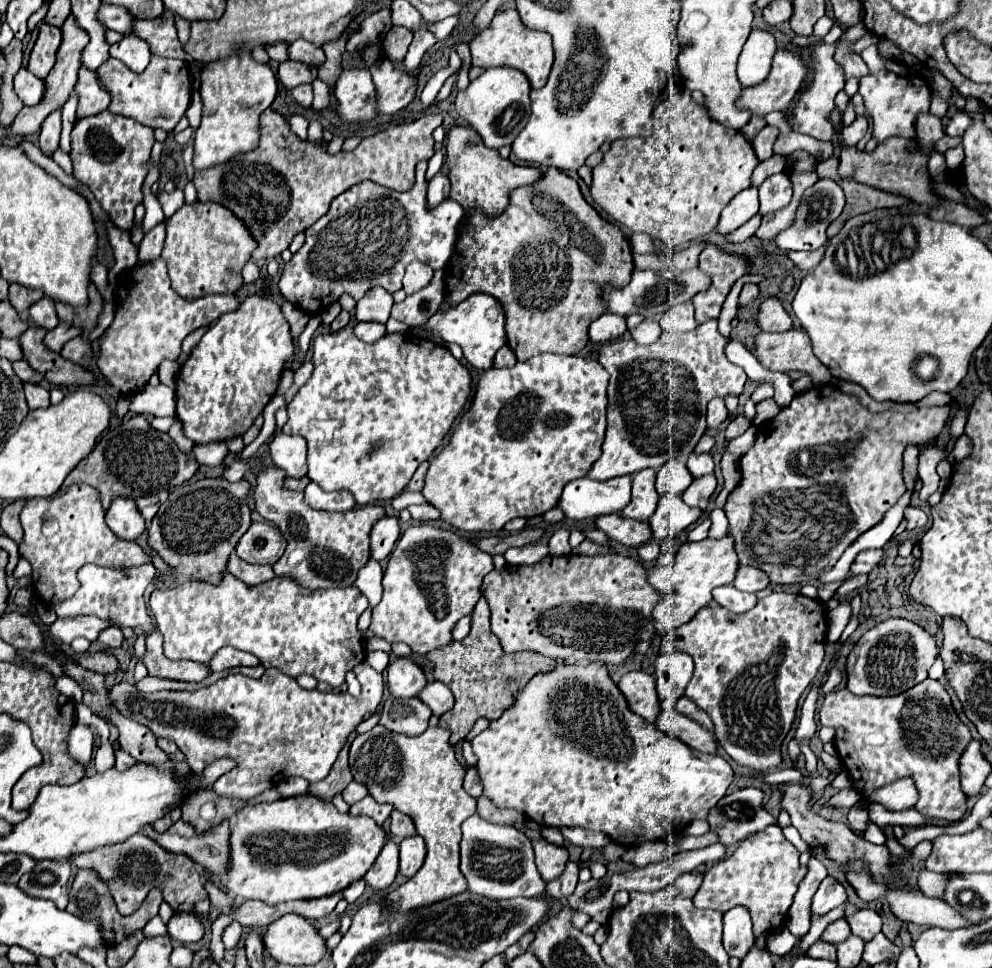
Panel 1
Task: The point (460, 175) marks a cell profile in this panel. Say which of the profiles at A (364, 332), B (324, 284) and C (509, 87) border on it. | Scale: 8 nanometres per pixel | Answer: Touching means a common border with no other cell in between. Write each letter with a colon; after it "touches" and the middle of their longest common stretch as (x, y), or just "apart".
A: apart
B: touches (458, 202)
C: touches (481, 138)

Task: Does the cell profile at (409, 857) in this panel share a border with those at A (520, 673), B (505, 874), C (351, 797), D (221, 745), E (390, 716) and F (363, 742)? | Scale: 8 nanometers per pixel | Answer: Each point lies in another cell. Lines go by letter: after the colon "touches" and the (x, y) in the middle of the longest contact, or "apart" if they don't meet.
A: apart
B: apart
C: apart
D: apart
E: apart
F: touches (424, 857)

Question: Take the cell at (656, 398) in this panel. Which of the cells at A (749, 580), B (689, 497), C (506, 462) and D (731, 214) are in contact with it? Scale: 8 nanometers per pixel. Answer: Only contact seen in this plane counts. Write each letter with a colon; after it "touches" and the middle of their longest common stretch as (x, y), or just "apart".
A: apart
B: apart
C: touches (603, 440)
D: apart

